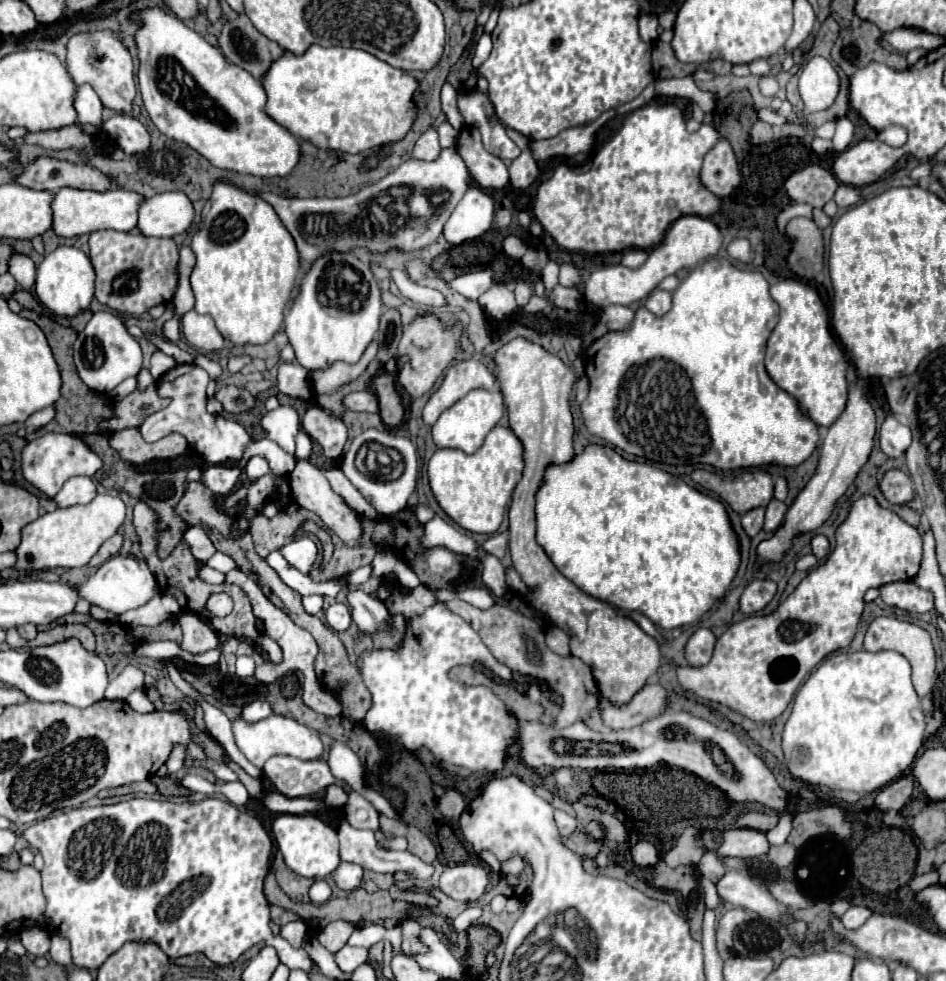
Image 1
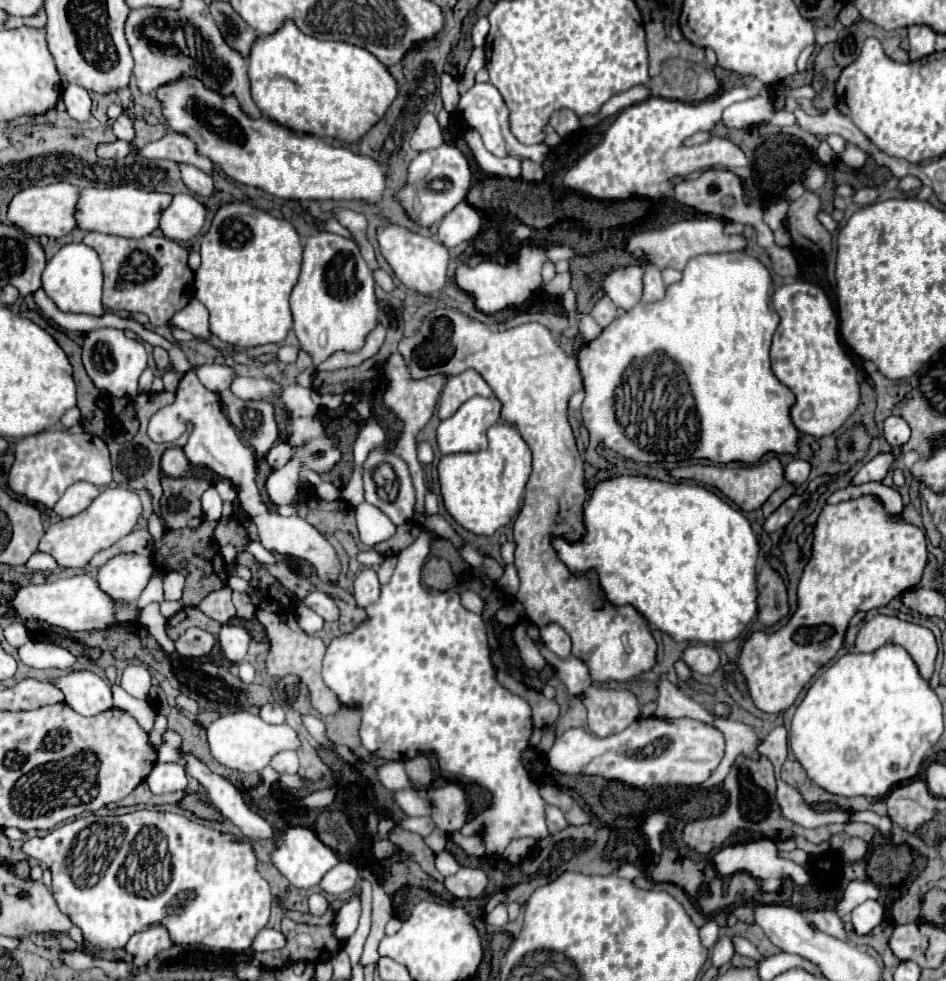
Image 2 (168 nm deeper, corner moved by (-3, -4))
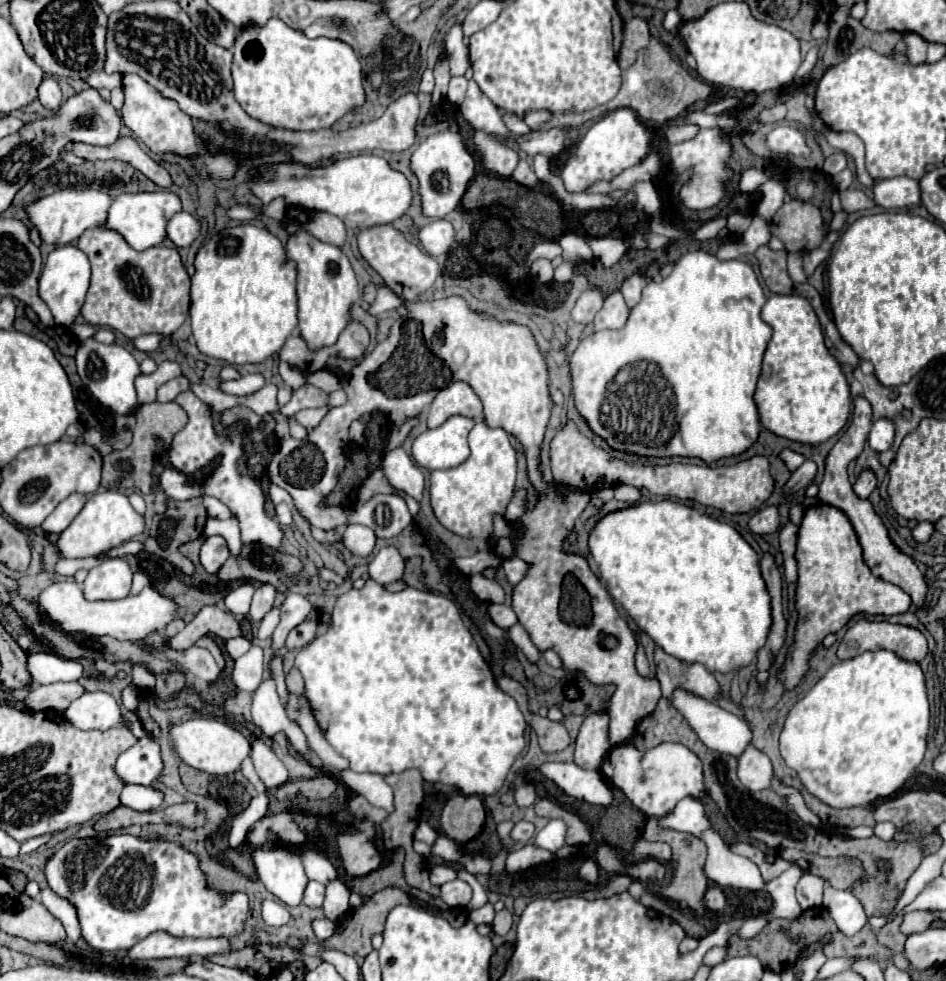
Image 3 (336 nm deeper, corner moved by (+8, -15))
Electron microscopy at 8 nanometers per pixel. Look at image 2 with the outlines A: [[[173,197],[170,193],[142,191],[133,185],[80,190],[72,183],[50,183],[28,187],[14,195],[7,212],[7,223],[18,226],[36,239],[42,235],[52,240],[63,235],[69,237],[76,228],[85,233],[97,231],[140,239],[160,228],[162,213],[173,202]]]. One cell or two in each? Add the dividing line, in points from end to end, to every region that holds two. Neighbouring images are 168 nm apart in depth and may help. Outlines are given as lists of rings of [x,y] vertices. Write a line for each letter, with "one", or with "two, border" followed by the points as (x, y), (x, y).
A: two, border (81, 190), (75, 216), (77, 227)

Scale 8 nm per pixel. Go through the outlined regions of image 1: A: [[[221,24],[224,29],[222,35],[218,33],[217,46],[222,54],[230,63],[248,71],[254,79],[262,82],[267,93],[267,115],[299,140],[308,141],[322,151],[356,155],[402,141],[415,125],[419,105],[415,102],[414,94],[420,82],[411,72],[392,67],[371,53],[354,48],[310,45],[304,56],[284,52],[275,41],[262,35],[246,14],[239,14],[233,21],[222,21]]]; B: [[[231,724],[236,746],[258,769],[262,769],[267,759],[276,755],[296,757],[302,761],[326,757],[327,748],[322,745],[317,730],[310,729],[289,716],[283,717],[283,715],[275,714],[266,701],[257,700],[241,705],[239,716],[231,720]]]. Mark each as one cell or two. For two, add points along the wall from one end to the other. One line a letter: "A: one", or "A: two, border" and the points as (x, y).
A: two, border (284, 52), (265, 72), (262, 81)
B: two, border (272, 714), (262, 720), (251, 723), (238, 718)

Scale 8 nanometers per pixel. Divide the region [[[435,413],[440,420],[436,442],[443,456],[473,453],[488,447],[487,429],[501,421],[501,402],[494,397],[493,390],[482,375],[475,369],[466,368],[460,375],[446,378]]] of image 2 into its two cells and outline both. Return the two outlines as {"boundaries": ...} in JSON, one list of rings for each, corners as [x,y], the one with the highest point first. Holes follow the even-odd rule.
{"boundaries":[[[[466,368],[460,375],[446,378],[435,413],[439,420],[448,419],[465,401],[475,396],[489,398],[494,394],[482,375],[475,369]]],[[[475,396],[468,399],[448,419],[440,420],[436,432],[439,451],[445,455],[454,453],[473,453],[488,447],[487,429],[500,422],[501,402],[494,396],[489,398]]]]}

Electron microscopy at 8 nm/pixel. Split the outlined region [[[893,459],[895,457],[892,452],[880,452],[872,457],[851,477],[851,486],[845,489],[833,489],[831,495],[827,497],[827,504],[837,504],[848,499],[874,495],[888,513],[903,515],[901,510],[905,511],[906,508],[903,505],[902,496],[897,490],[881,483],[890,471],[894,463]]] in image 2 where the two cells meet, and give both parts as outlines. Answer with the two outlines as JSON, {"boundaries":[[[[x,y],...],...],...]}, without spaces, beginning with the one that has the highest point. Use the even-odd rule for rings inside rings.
{"boundaries":[[[[892,452],[878,453],[865,462],[859,471],[851,477],[851,486],[858,486],[870,482],[882,482],[889,473],[895,457]]],[[[870,482],[858,486],[848,486],[845,489],[833,489],[831,495],[827,497],[827,504],[837,504],[840,501],[855,499],[865,495],[874,495],[883,504],[884,509],[890,514],[903,515],[905,511],[902,496],[892,487],[886,487],[881,482]]]]}

